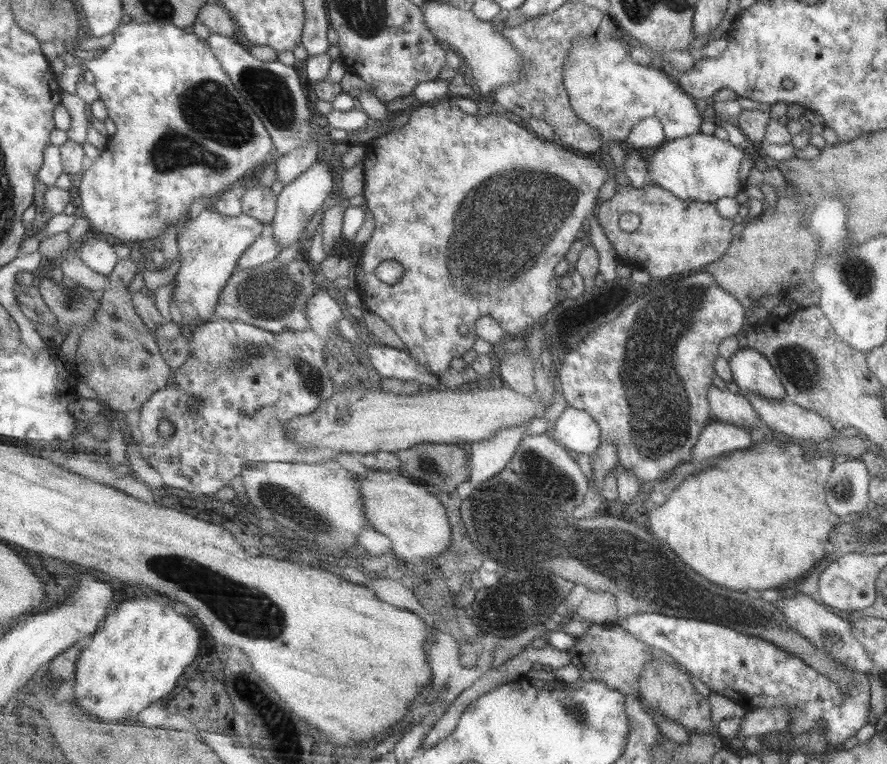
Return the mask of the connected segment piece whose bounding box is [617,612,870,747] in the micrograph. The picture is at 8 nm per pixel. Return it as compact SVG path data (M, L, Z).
M643 612L630 614L617 621L621 629L631 634L636 640L647 645L656 654L671 656L677 665L686 668L693 677L699 678L713 693L722 694L729 700L739 704L746 712L757 709L771 710L771 708L785 708L790 718L790 723L785 732L791 735L803 734L812 728L816 728L818 722L822 722L825 728L822 730L824 739L831 747L841 747L846 738L855 736L855 733L863 724L867 723L870 714L870 688L866 673L855 672L854 684L849 690L843 692L826 676L815 672L808 664L805 664L798 656L779 648L761 638L748 636L713 622L705 622L694 618L665 616L655 612Z

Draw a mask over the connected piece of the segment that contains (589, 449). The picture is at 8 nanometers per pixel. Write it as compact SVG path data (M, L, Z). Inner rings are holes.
M566 406L554 422L554 429L546 431L549 438L574 454L590 455L601 442L600 430L590 414Z

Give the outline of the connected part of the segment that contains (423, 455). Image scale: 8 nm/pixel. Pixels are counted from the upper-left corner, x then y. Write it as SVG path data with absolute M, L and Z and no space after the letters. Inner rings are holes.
M423 442L414 444L405 451L395 453L403 470L411 478L419 478L418 483L421 485L429 484L441 492L453 492L453 488L459 482L469 480L469 469L467 468L468 460L465 452L456 444L437 444L435 442Z

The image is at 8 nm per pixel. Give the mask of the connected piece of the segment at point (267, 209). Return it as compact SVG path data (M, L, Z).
M255 179L246 181L247 191L240 196L242 213L261 224L270 224L275 212L275 195L269 187L255 187Z

